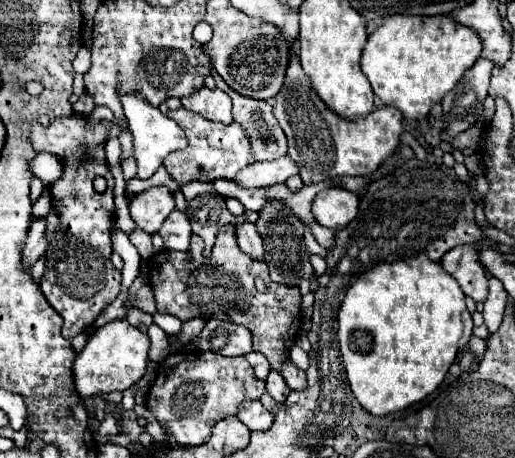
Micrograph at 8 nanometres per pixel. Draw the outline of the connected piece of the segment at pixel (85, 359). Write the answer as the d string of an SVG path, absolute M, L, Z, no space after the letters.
M111 321L99 327L75 359L73 381L77 393L81 397L97 397L99 393L105 395L111 391L125 391L133 387L145 375L147 351L149 337L133 325L129 325L129 321Z

